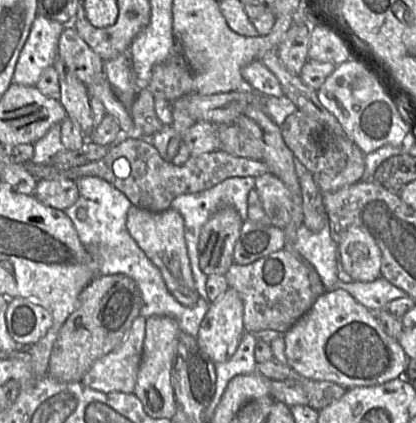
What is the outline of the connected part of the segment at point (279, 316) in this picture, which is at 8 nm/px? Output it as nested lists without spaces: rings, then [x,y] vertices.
[[[285,249],[248,265],[233,263],[224,276],[228,287],[236,290],[243,302],[243,326],[247,332],[274,330],[284,334],[313,304],[307,268]]]

